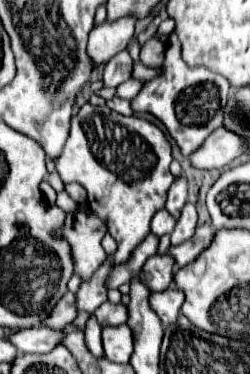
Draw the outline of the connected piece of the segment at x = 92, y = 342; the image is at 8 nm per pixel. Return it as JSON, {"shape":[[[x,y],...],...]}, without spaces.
{"shape":[[[90,314],[88,322],[86,322],[86,328],[84,328],[84,338],[86,338],[86,346],[88,350],[96,356],[96,358],[102,358],[104,352],[102,352],[102,344],[100,344],[100,324],[96,322],[96,316]]]}

